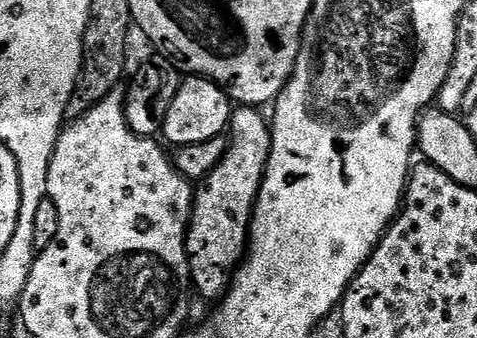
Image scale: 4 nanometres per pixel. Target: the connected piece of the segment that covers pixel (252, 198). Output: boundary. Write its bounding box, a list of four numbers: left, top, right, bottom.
[185,107,273,302]

